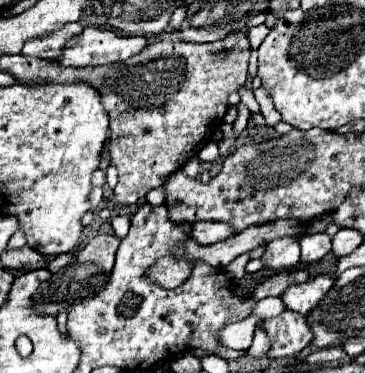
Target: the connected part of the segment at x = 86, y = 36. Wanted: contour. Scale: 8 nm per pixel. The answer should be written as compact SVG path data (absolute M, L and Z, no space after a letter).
M88 26L62 52L62 66L98 66L122 62L148 46L146 36L118 36L114 30Z

